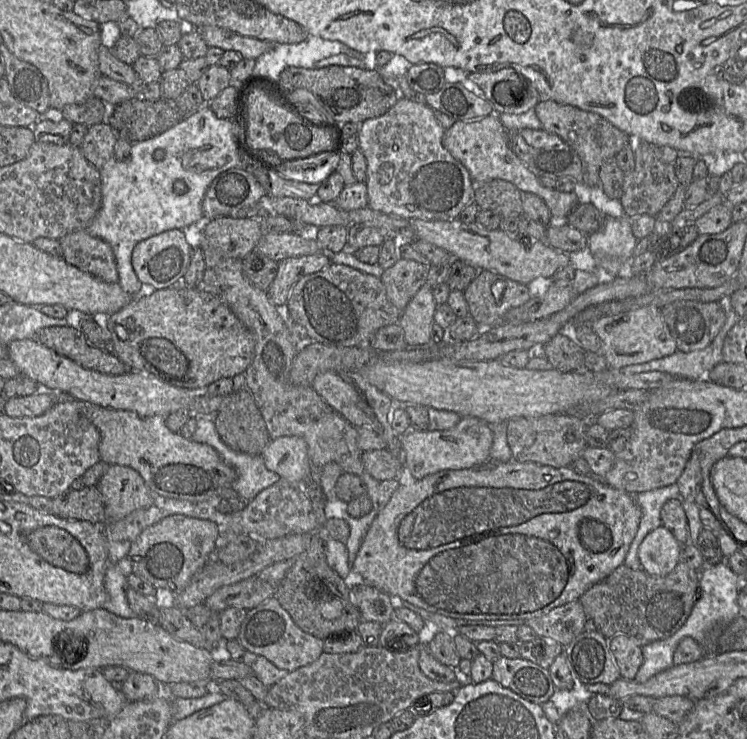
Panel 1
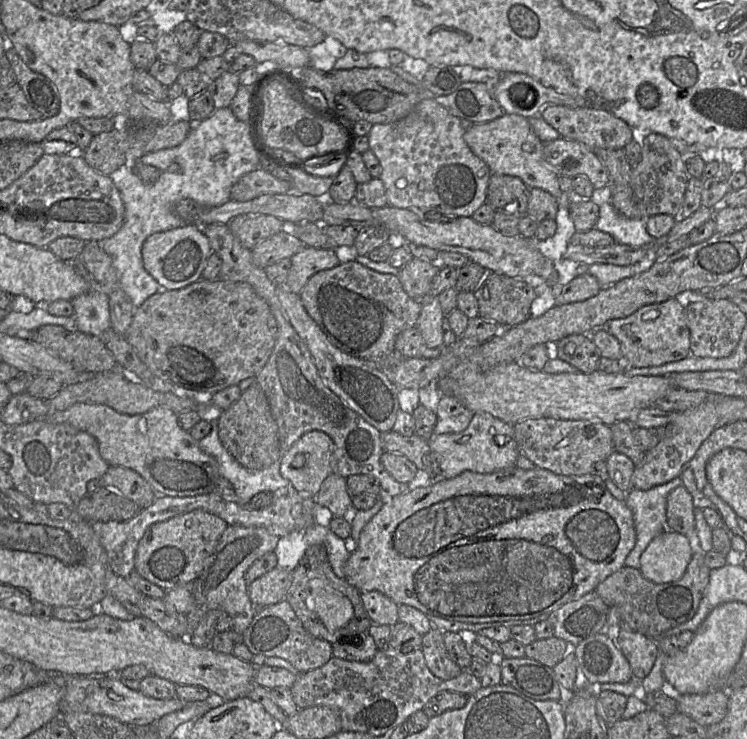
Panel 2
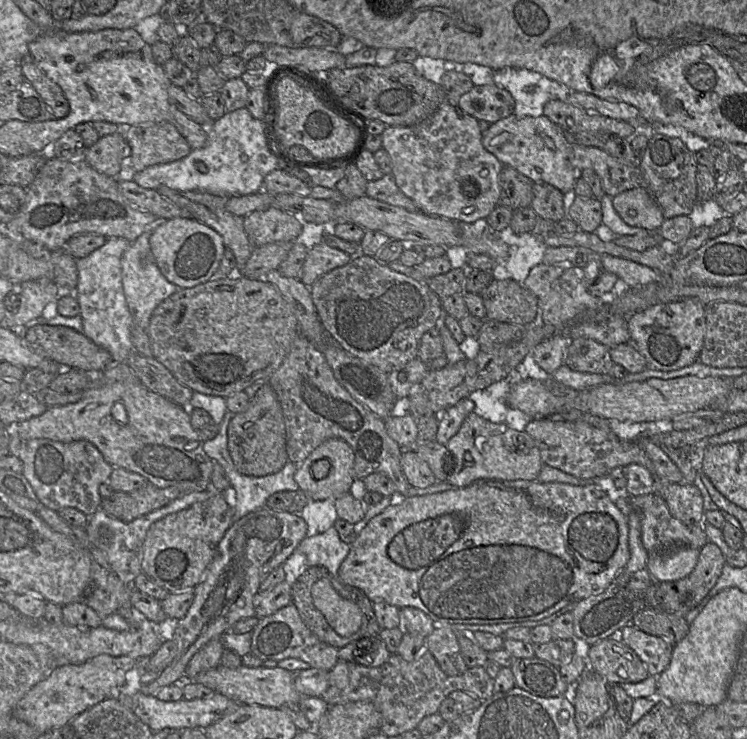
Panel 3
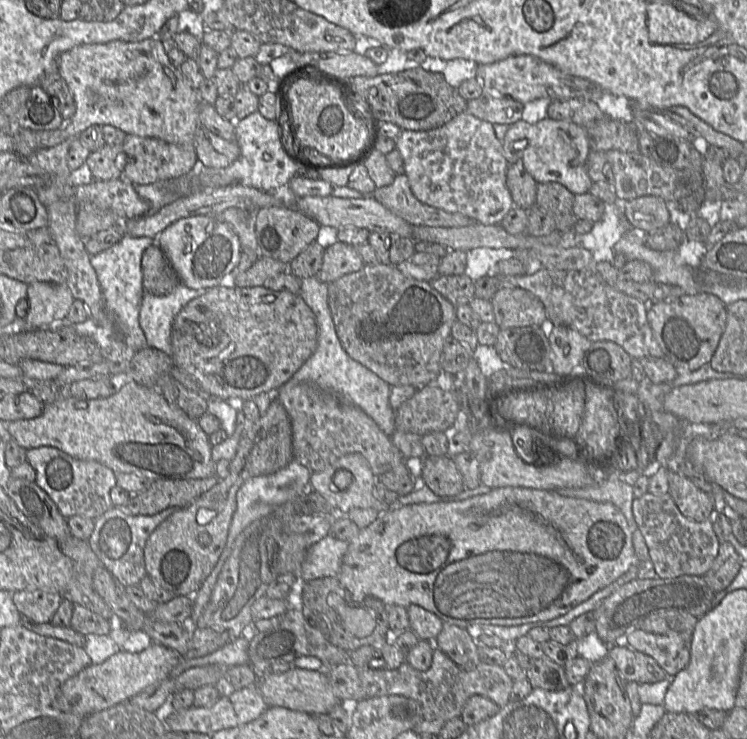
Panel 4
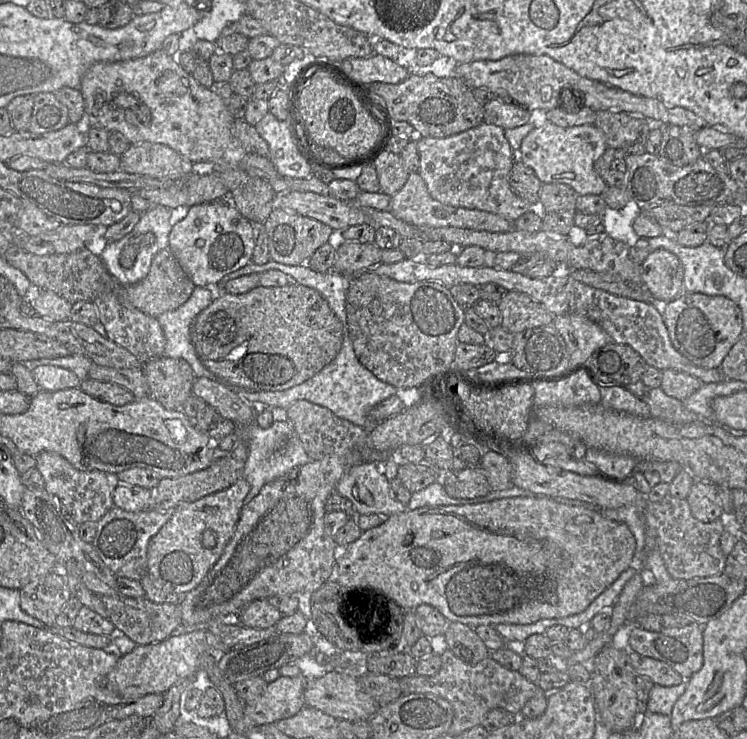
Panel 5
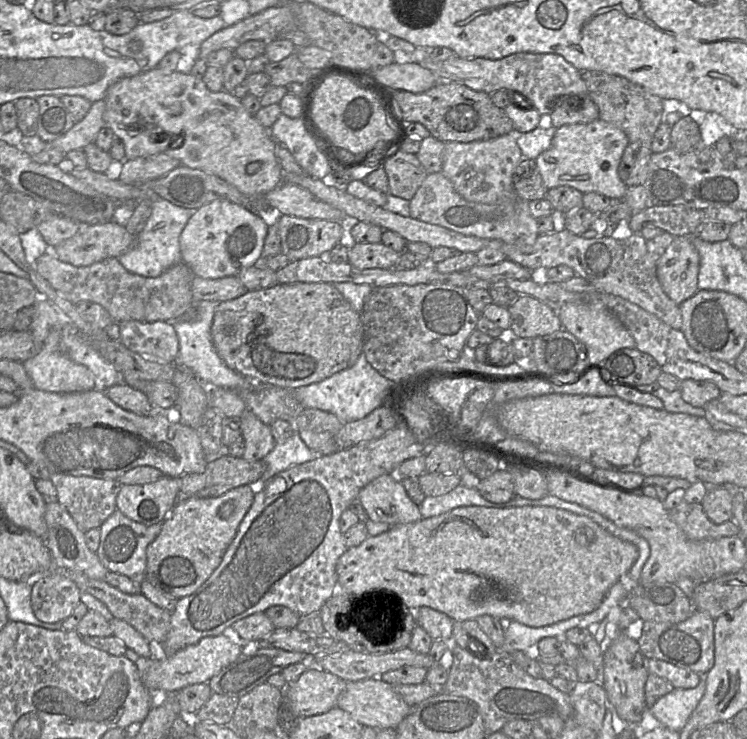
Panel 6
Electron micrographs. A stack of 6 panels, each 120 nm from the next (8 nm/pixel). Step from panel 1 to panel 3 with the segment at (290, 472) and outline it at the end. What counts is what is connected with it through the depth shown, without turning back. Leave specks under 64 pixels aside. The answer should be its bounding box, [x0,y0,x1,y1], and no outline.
[294,438,355,500]

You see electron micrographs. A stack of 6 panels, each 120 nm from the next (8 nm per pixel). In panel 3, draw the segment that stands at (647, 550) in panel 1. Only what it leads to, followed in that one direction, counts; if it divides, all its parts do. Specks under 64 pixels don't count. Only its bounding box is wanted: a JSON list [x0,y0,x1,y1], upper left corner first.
[646,546,699,581]

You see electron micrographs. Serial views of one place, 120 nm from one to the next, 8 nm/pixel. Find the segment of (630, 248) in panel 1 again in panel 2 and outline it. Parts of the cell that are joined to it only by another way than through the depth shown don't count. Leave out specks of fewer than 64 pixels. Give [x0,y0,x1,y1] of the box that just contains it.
[595,203,655,247]

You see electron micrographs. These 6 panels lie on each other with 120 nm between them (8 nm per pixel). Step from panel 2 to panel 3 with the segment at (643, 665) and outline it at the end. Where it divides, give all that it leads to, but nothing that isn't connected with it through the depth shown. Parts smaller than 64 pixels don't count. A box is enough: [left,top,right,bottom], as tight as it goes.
[621,624,673,676]

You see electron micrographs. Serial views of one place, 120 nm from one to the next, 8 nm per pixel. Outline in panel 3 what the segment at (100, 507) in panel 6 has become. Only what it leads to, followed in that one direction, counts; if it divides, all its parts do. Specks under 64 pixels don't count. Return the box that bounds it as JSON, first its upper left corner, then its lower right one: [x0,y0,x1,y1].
[9,436,113,517]

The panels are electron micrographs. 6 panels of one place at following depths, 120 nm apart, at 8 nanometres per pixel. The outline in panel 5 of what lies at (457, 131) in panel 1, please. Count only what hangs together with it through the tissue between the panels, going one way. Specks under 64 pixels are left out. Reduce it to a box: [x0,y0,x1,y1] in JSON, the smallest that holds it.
[517,120,607,195]

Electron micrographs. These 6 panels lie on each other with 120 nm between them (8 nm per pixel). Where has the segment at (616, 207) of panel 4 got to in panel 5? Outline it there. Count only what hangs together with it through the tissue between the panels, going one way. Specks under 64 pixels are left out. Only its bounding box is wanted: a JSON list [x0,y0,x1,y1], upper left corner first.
[602,200,642,247]

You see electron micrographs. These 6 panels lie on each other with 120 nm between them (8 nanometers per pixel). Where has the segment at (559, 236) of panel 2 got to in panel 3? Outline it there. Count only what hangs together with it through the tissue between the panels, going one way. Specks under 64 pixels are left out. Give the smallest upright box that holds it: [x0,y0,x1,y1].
[491,232,549,284]

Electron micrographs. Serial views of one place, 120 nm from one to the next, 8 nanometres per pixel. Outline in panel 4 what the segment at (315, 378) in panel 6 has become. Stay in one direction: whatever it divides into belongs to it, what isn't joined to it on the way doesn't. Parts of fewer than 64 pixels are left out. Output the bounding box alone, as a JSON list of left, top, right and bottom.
[172,283,319,409]

